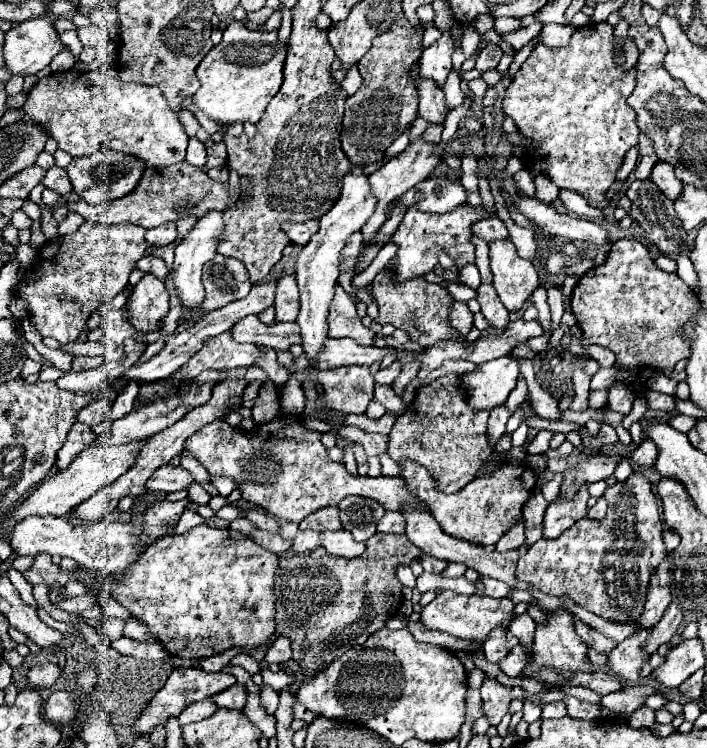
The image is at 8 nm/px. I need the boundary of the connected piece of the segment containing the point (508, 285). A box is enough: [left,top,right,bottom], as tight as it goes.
[488,238,540,312]

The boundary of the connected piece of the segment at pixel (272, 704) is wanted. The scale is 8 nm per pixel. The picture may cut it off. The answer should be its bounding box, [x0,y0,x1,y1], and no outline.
[260,684,278,714]

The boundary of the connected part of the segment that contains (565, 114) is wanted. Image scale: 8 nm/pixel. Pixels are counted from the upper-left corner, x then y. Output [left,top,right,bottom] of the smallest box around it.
[502,22,640,208]

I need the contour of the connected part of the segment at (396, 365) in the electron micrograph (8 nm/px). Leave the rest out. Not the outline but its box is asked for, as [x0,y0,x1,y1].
[374,360,402,384]

